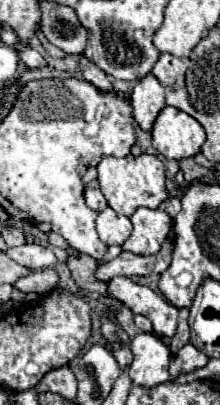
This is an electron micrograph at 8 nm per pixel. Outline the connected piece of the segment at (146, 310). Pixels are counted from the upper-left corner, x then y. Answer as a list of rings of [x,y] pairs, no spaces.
[[[113,278],[113,282],[107,282],[107,286],[109,296],[121,300],[133,314],[147,316],[157,334],[173,338],[179,314],[179,310],[173,304],[165,302],[151,288],[139,286],[129,278]]]

